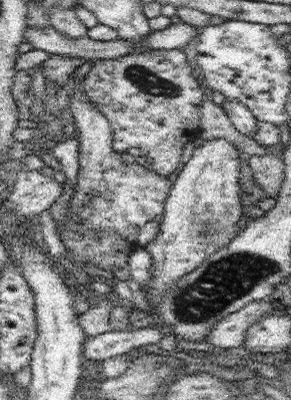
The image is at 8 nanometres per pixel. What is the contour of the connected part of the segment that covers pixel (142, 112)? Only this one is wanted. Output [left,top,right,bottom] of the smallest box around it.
[81,48,203,178]

